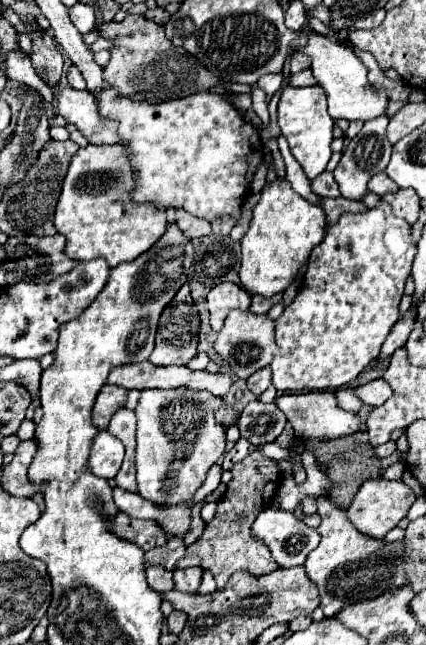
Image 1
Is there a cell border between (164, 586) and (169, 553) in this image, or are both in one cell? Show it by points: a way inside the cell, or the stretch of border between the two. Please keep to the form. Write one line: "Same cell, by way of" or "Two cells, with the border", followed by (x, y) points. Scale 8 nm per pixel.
Two cells, with the border (145, 569), (148, 569), (150, 566), (161, 566), (163, 569), (173, 571)

